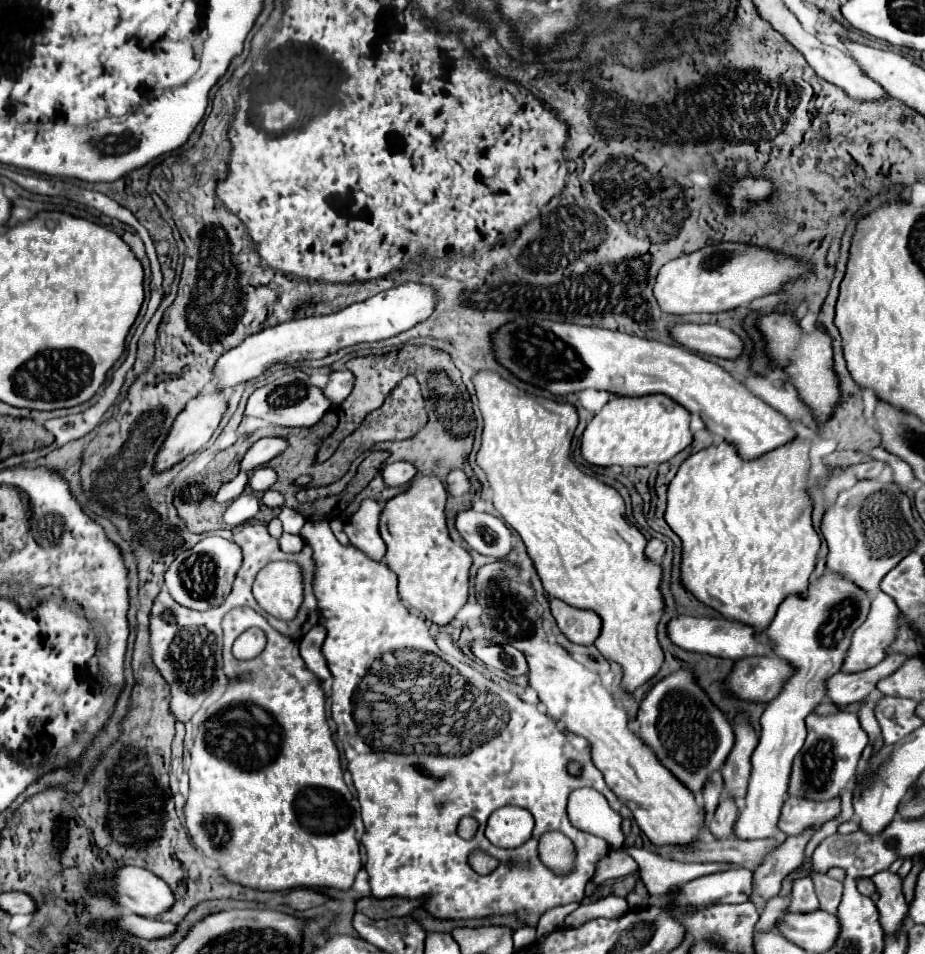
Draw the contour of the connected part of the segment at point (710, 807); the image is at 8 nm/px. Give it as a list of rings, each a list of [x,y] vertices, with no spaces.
[[[716,771],[709,777],[702,790],[703,808],[706,814],[713,811],[718,806],[722,791],[723,778],[721,772]]]

